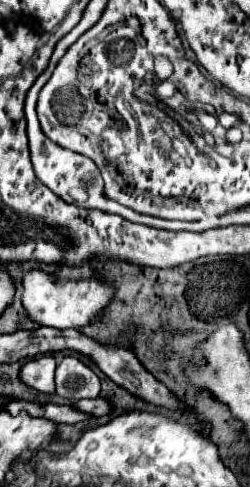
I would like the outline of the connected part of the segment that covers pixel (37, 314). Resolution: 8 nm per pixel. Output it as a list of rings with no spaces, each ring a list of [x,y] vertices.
[[[41,270],[27,272],[23,276],[23,306],[29,318],[33,318],[39,326],[55,326],[55,328],[81,328],[89,324],[95,316],[103,314],[107,304],[111,302],[115,290],[109,284],[101,284],[97,278],[91,280],[57,280]]]

